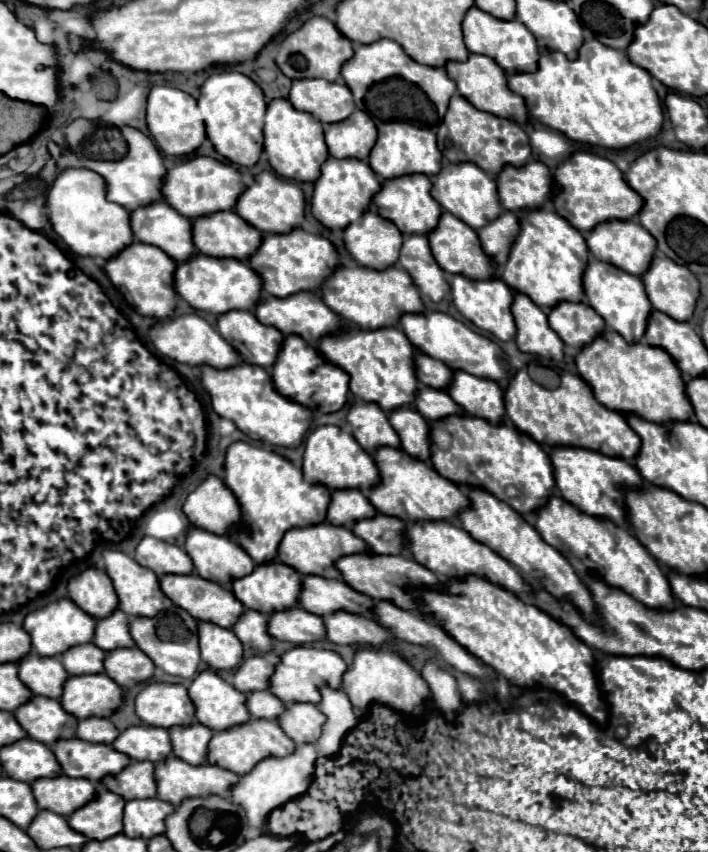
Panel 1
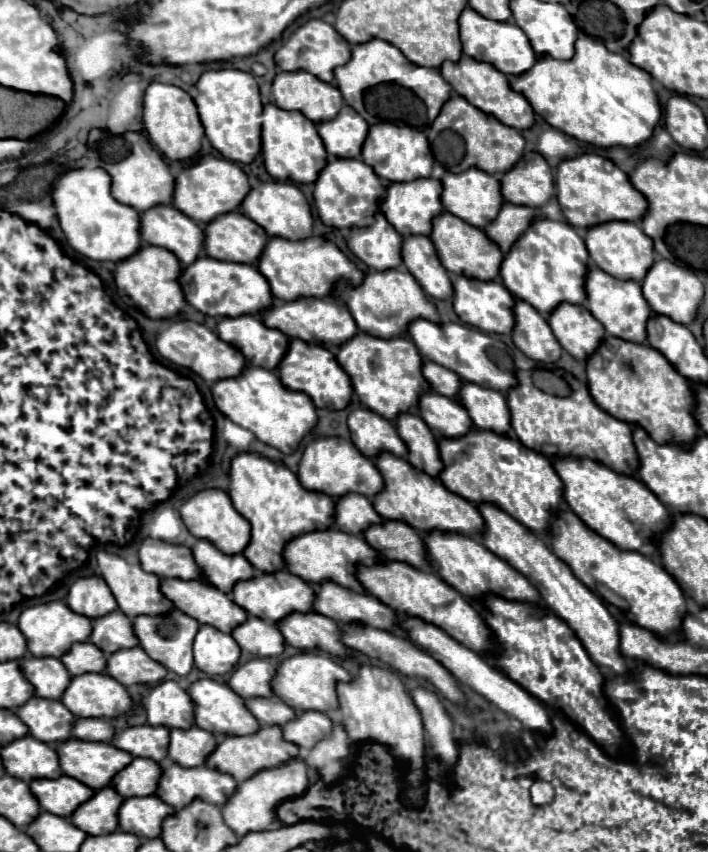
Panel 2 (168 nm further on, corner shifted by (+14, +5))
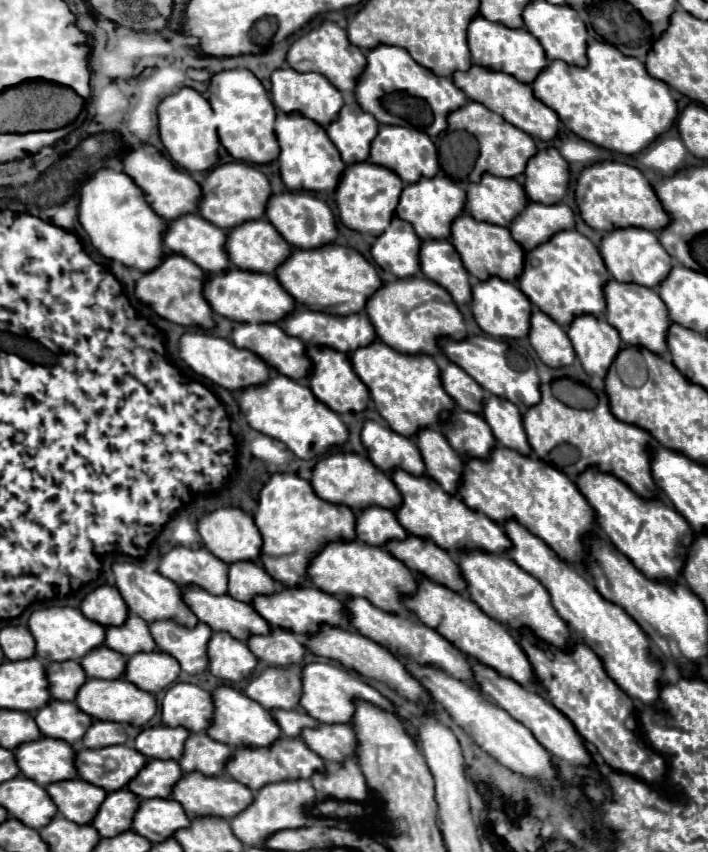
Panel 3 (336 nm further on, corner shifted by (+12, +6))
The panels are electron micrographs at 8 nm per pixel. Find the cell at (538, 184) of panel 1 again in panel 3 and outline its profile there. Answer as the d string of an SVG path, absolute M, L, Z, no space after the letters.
M556 148L540 150L528 160L524 190L532 202L558 204L568 192L570 168Z

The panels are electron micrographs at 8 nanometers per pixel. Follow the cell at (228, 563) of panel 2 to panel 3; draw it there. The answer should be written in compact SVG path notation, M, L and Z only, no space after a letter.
M234 562L230 564L228 594L240 602L252 602L254 596L274 594L276 582L256 562Z

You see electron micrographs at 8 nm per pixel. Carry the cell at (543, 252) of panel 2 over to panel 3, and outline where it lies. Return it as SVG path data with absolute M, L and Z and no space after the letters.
M562 230L552 236L552 240L526 252L524 272L518 278L518 286L530 298L530 302L544 314L548 314L556 324L570 326L572 320L582 314L604 316L604 286L608 284L608 280L610 274L598 248L580 232Z

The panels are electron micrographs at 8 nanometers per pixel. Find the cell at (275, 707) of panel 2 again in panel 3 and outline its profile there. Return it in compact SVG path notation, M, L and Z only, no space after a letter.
M274 710L272 712L276 722L282 728L282 734L286 738L300 738L300 732L304 728L316 728L320 722L316 722L312 716L308 716L304 710Z

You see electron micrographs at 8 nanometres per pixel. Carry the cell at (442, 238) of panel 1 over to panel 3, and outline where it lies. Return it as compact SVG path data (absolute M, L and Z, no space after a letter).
M462 214L452 224L452 238L450 240L456 246L458 254L462 256L466 270L478 280L488 280L492 276L498 276L498 278L514 282L524 270L524 254L526 252L512 238L512 234L508 234L508 228L488 224L488 222L478 222L470 214Z

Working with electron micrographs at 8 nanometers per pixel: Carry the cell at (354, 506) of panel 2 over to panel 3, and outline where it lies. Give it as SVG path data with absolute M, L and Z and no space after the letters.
M366 508L358 514L356 520L356 532L358 540L368 544L368 546L386 546L390 540L404 540L408 532L396 522L396 514L386 508Z

